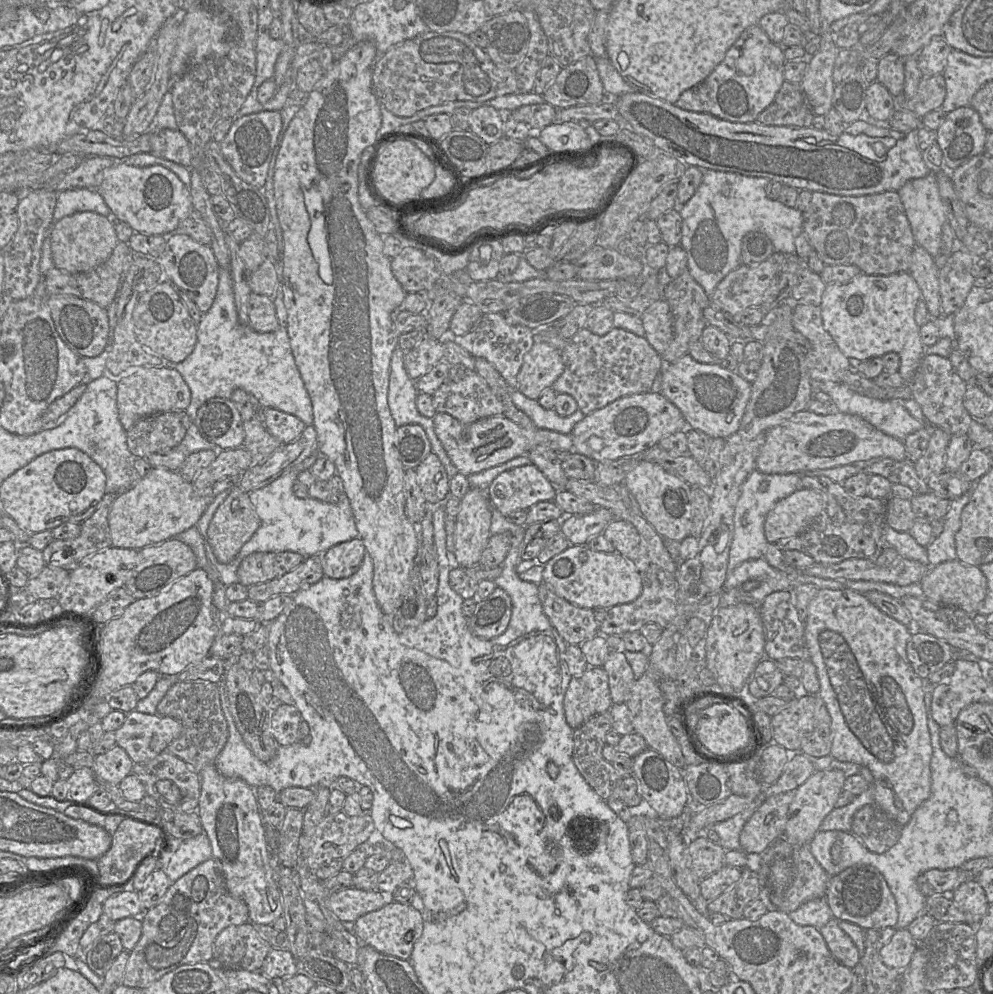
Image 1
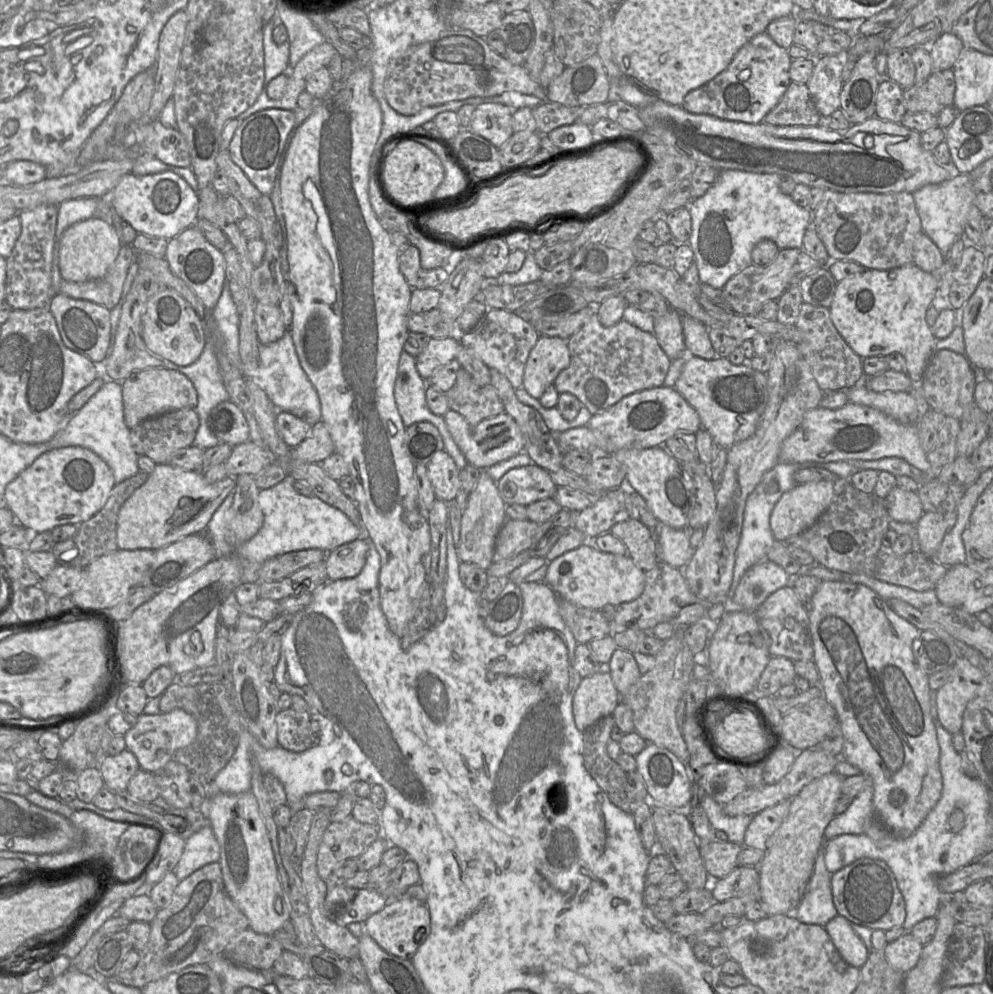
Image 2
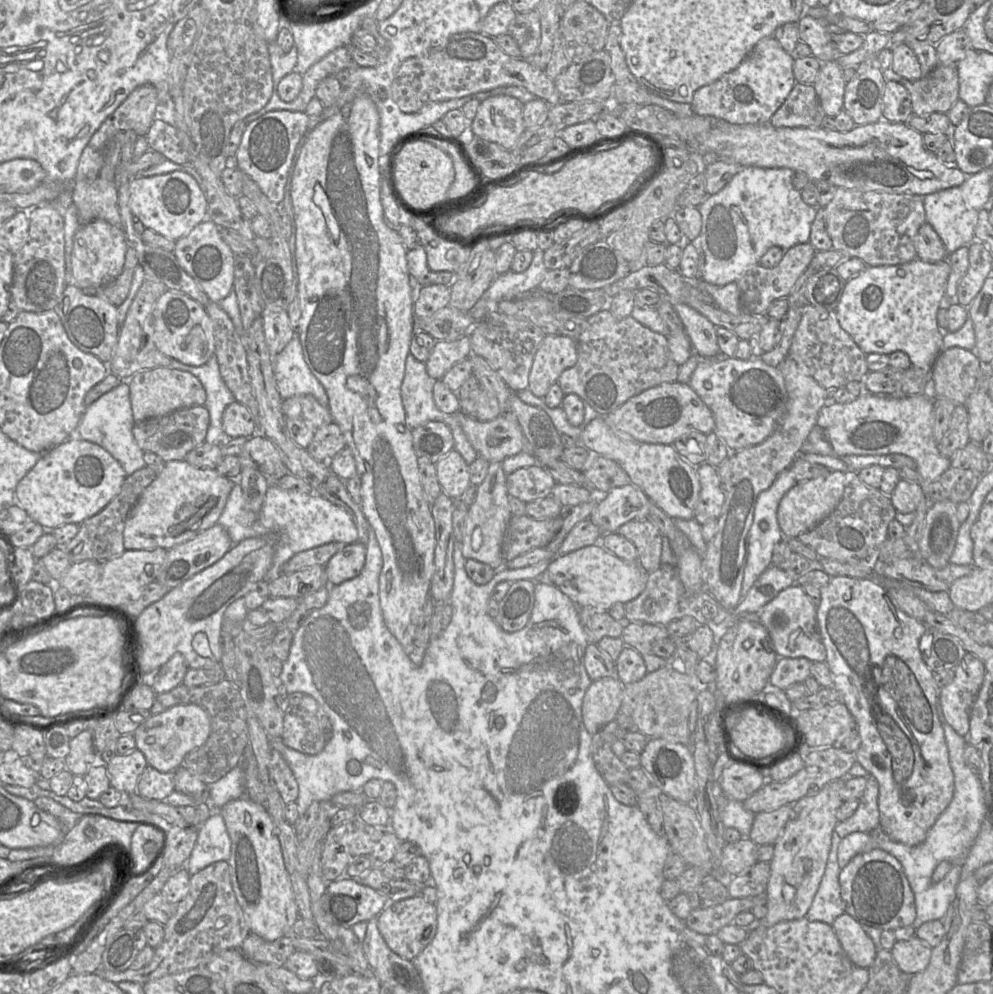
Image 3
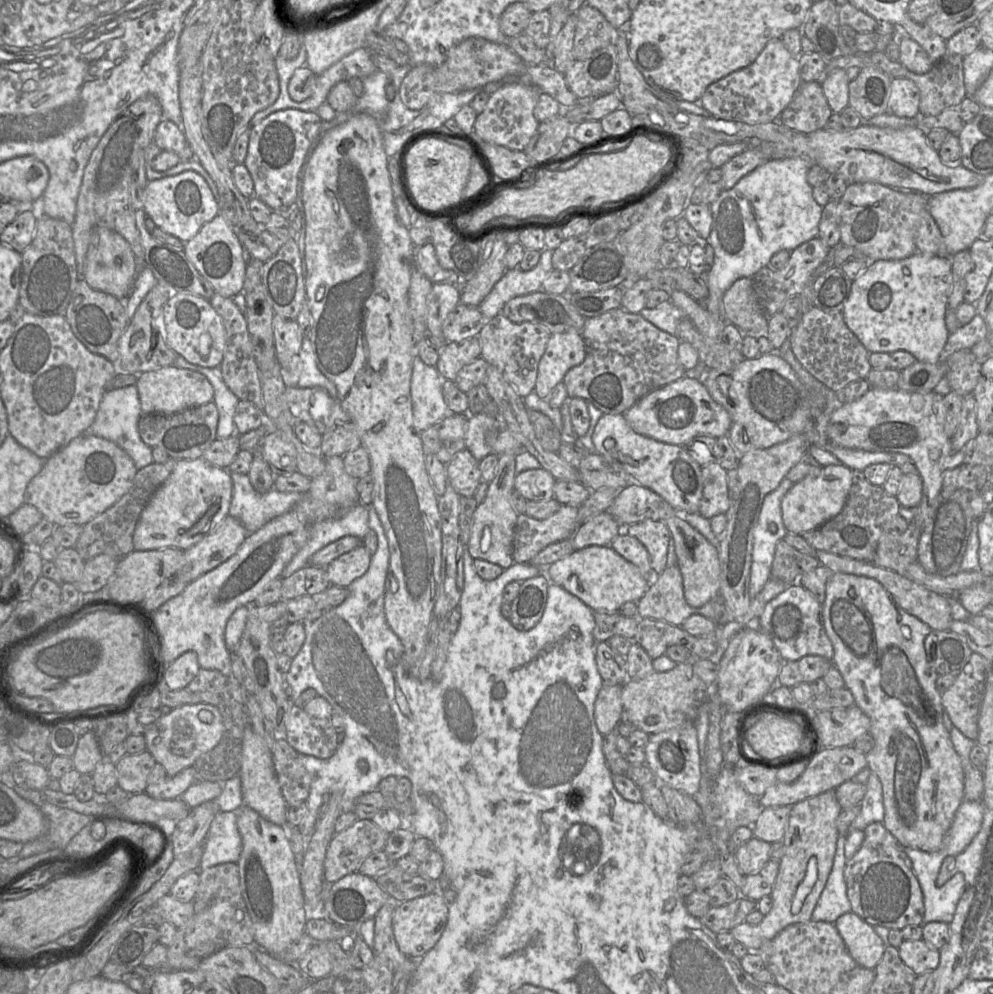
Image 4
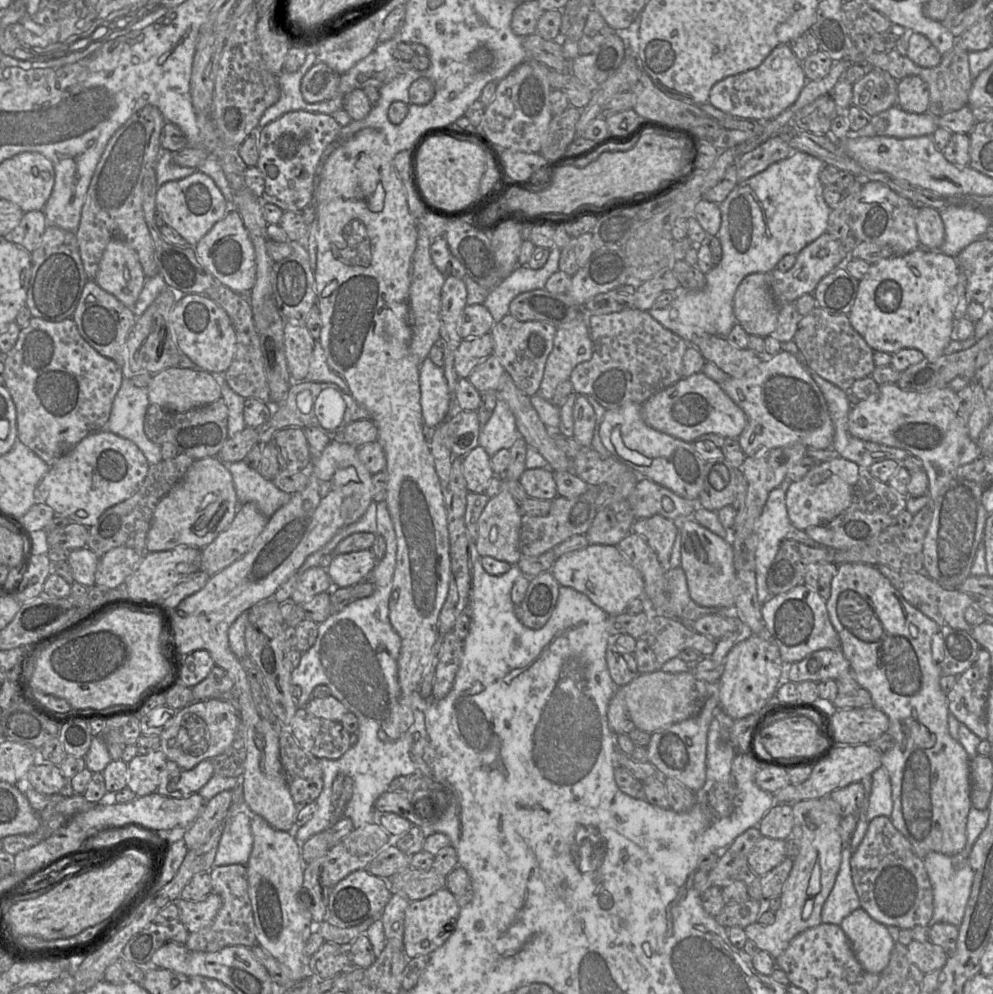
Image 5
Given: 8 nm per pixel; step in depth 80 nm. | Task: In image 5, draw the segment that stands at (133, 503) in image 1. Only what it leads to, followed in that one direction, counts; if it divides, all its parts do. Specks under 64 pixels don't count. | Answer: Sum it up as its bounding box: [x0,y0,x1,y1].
[147,457,240,552]

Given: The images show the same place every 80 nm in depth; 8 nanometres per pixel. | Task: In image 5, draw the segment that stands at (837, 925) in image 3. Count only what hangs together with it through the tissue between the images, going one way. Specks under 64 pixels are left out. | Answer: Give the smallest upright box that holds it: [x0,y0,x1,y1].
[840,908,897,974]

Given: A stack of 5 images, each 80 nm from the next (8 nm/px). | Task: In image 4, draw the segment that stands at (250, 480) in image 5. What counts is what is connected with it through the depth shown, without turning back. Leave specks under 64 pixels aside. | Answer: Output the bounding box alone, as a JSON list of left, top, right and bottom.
[228,472,304,533]

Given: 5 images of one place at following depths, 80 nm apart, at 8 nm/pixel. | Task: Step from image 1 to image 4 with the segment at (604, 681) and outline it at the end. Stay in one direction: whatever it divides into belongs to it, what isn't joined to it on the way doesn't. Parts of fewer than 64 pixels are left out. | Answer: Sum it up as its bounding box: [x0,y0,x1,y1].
[594,684,623,735]

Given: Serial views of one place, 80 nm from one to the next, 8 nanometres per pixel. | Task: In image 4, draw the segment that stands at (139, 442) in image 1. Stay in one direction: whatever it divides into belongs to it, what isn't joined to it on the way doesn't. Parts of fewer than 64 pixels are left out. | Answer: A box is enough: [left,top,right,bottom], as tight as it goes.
[138,401,218,460]

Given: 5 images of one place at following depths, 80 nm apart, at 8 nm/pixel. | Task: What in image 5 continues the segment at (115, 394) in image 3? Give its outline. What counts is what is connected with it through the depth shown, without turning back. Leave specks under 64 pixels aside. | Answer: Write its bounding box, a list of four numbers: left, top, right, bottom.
[104,378,162,465]

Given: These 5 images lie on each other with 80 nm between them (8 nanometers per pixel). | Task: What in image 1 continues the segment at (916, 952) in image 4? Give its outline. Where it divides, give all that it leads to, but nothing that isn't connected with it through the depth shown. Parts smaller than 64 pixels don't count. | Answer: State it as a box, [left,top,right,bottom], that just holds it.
[879,929,919,970]

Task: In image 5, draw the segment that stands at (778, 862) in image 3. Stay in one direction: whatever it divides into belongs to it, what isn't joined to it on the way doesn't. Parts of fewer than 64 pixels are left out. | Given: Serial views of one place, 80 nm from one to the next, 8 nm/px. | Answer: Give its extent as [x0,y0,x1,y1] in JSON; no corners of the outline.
[744,796,842,957]

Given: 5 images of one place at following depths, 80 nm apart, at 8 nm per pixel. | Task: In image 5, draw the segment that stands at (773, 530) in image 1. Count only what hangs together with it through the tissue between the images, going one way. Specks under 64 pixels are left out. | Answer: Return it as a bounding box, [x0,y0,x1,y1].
[786,456,859,530]

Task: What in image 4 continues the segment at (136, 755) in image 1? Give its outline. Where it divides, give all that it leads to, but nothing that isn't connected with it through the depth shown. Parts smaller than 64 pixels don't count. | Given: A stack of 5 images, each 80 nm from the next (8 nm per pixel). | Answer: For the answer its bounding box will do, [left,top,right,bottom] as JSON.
[143,703,225,775]

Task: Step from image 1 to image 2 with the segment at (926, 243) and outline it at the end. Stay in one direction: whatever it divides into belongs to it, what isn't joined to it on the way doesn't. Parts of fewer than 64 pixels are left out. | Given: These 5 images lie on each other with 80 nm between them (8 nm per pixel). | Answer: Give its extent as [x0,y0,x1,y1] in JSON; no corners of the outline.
[912,174,975,254]

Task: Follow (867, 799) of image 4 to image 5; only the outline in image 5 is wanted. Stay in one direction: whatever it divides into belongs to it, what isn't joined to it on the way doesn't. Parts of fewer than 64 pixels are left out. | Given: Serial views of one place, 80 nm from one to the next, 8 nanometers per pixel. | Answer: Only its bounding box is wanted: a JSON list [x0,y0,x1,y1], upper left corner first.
[866,767,893,822]

